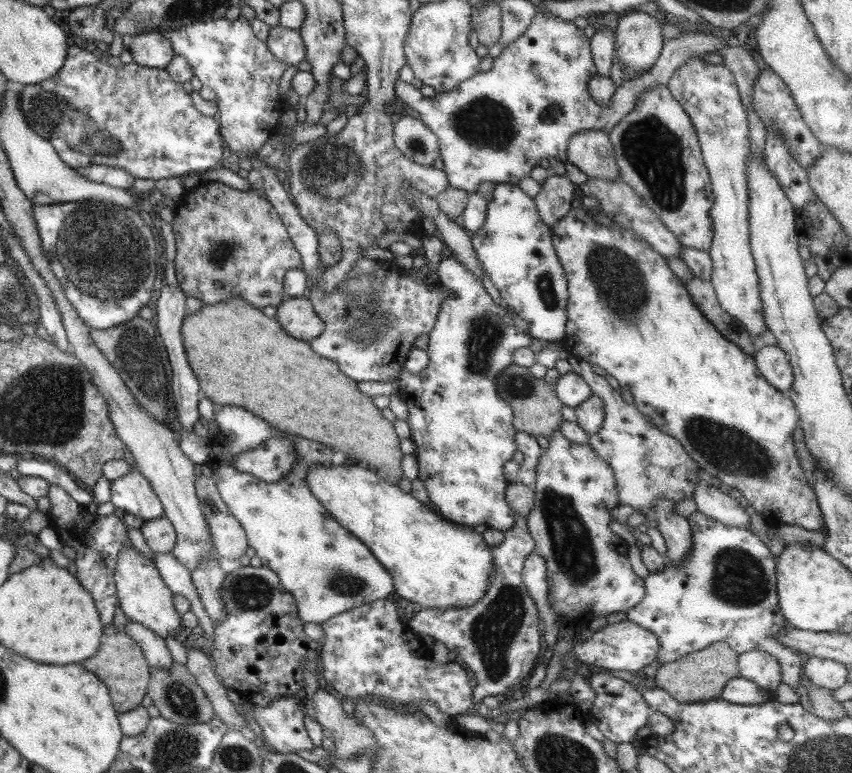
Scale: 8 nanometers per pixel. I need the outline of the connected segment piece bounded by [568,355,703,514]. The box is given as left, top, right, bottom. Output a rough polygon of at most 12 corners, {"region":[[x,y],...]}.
{"region":[[573,355],[604,400],[588,444],[612,467],[619,504],[654,513],[692,498],[703,469],[674,436]]}

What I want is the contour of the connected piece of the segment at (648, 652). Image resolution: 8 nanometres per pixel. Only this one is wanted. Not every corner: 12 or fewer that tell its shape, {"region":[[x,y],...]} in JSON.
{"region":[[628,619],[573,648],[594,669],[632,673],[657,661],[656,634]]}

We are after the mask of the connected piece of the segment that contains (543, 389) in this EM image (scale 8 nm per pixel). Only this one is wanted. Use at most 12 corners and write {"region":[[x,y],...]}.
{"region":[[512,363],[495,386],[517,431],[550,440],[564,422],[554,387]]}

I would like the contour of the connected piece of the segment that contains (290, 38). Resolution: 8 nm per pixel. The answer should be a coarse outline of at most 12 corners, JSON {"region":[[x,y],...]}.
{"region":[[270,28],[265,44],[288,66],[306,58],[297,30]]}

